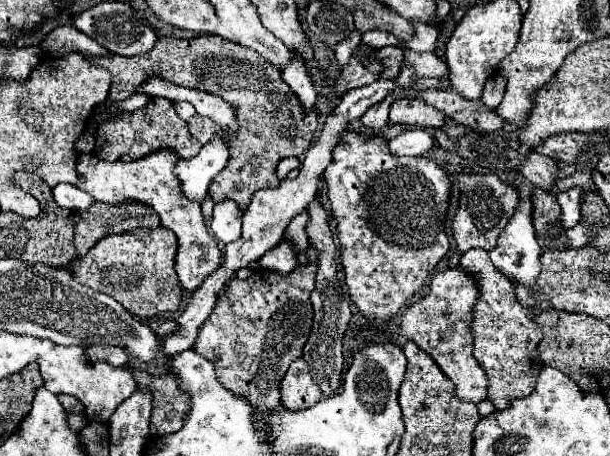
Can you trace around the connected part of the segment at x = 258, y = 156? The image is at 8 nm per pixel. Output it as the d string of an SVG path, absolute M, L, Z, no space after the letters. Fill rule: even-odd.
M160 36L148 54L134 58L96 56L90 58L90 62L112 70L112 88L108 100L102 106L102 112L94 116L96 124L116 112L112 104L118 104L136 94L136 88L146 82L146 76L160 76L162 80L168 80L176 86L216 94L234 108L236 132L230 132L222 126L216 130L192 132L202 144L208 144L214 136L218 136L230 150L228 164L210 182L210 198L214 204L222 200L234 200L240 210L246 212L252 194L270 188L270 170L276 168L278 160L286 156L302 156L310 148L312 136L318 130L316 106L310 114L306 114L296 94L292 94L290 86L282 80L282 70L276 70L276 66L272 66L266 58L260 58L260 54L254 50L222 40L220 36L198 36L190 40Z

